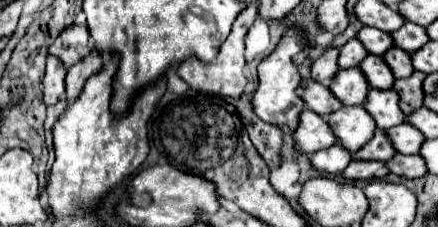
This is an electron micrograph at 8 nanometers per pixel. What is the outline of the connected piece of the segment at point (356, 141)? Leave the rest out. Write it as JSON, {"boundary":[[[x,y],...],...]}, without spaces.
{"boundary":[[[362,105],[342,107],[336,113],[326,115],[326,121],[340,145],[350,153],[356,153],[360,147],[364,147],[364,143],[372,139],[376,129],[376,123],[372,123],[372,117],[362,109]]]}

